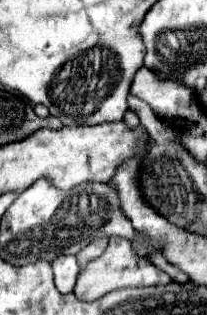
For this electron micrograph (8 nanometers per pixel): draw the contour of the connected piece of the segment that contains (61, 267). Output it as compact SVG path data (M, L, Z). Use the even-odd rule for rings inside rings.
M57 257L53 263L55 271L55 285L61 293L73 293L77 275L79 275L79 265L75 257Z

